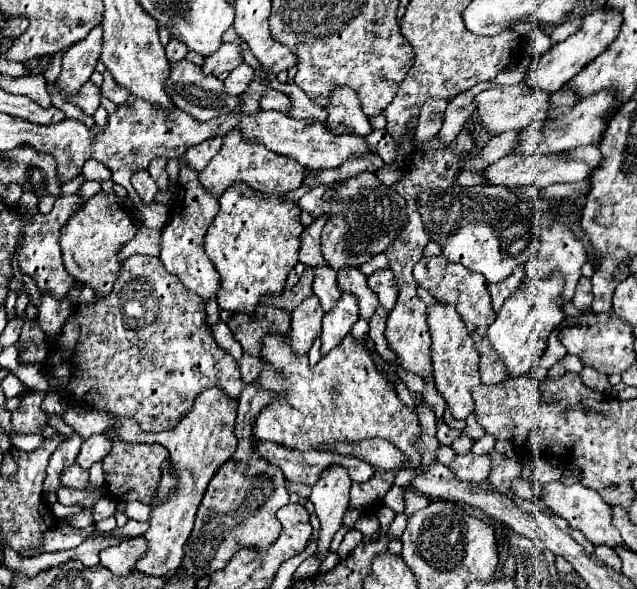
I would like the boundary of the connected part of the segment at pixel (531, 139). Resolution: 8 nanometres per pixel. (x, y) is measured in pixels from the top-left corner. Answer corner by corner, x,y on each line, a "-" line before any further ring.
599,91
587,99
583,99
581,103
577,103
571,111
561,113
543,121
543,123
531,123
527,127
523,127
519,131
519,139
517,145
511,149
513,155
521,155
521,157
529,157
529,155
537,155
537,153
559,153
565,149
575,149
581,145
589,145
601,139
603,129
605,129
605,121
603,117
615,107
615,99
611,91

